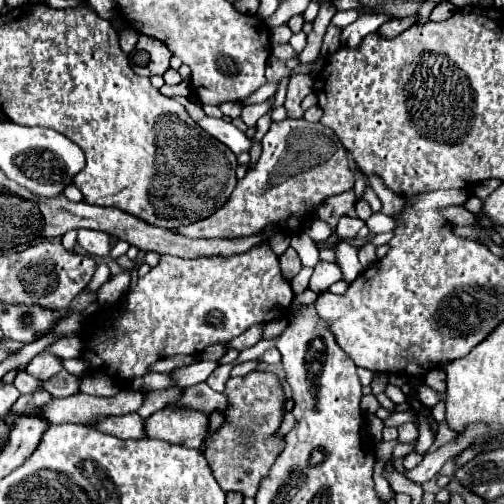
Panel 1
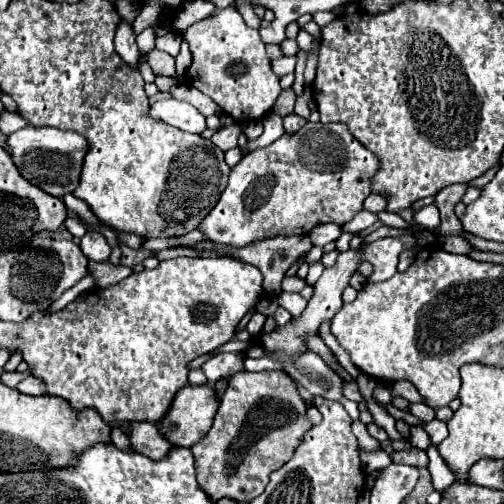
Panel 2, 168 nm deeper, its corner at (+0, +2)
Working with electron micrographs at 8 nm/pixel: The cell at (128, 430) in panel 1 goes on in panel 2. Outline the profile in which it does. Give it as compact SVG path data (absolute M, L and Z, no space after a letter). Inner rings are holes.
M133 422L133 424L129 424L127 438L129 438L131 446L137 452L141 452L141 454L145 454L145 456L149 456L153 460L159 460L159 458L167 456L169 448L173 446L171 442L167 442L159 434L157 426L149 424L149 422Z

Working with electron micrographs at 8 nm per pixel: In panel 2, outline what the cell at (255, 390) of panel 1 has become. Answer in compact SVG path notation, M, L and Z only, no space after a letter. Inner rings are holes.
M241 370L237 376L229 380L227 392L221 398L215 422L207 436L197 442L191 452L195 456L195 470L197 470L197 482L199 486L213 496L213 500L221 498L233 498L237 502L251 502L257 498L267 482L269 474L277 468L281 468L295 452L301 436L311 428L311 422L305 418L305 402L297 392L295 382L281 370L277 372L247 372Z

